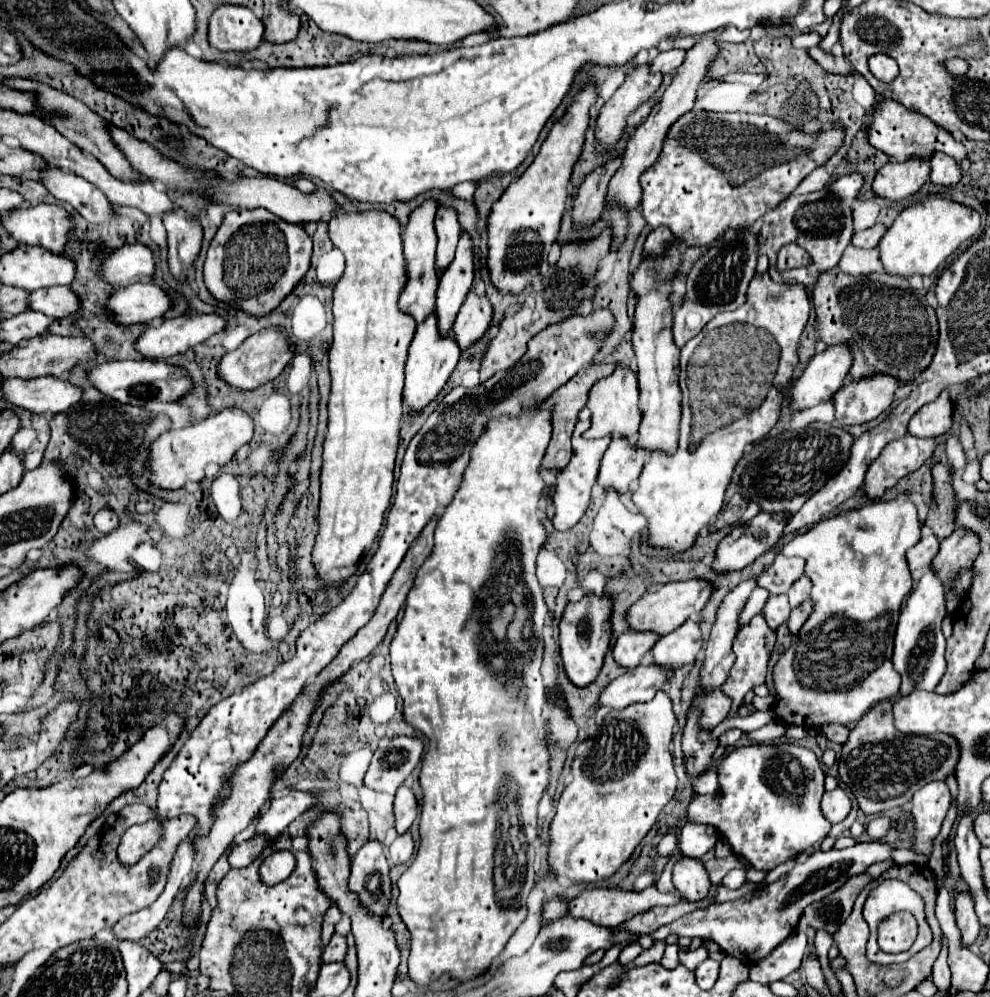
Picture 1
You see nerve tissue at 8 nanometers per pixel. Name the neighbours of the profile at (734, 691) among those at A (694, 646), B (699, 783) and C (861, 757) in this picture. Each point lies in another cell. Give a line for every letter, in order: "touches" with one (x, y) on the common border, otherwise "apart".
A: apart
B: apart
C: apart

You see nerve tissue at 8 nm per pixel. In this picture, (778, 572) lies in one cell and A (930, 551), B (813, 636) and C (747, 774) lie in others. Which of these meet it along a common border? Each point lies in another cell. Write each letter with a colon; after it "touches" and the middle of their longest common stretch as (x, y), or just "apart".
A: apart
B: touches (796, 556)
C: apart

